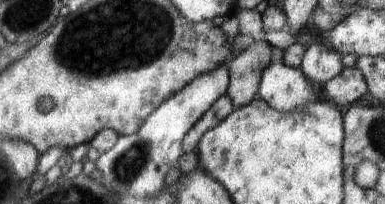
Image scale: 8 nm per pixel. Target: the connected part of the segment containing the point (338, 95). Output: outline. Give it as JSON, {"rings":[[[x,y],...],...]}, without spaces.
{"rings":[[[356,67],[345,68],[323,87],[333,105],[342,107],[356,103],[369,91],[363,73]]]}

